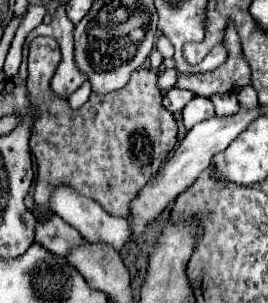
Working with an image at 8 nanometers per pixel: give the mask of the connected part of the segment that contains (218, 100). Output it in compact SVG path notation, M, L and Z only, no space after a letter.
M233 92L211 96L211 102L213 102L213 106L215 106L215 114L217 114L217 116L233 114L233 110L237 110L237 106L239 106L239 102L237 102L237 98L235 98Z

